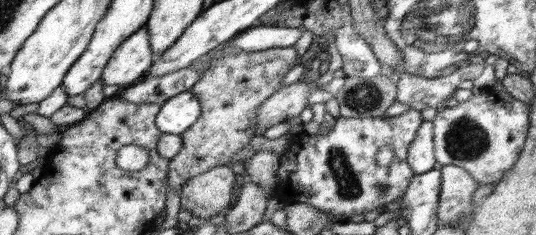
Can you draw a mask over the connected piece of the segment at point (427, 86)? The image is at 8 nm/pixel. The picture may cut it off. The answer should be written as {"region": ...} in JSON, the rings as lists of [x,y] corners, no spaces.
{"region":[[[469,63],[453,73],[442,77],[425,78],[413,72],[398,73],[396,78],[396,101],[407,104],[410,110],[422,111],[446,106],[463,80],[475,80],[482,72],[484,64]]]}

